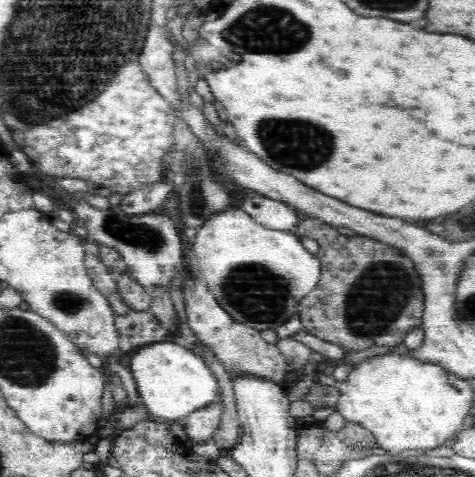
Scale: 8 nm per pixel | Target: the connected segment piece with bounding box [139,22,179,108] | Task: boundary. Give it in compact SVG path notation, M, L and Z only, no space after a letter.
M152 22L149 25L148 34L143 40L139 54L139 63L150 78L151 86L156 86L160 94L172 102L174 108L179 107L173 41L171 38L166 38Z

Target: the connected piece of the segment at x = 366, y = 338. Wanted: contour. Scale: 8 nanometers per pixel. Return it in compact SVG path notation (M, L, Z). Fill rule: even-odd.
M314 217L302 218L292 230L298 236L308 236L318 242L318 257L322 261L322 274L318 284L299 302L297 313L304 330L316 338L338 344L349 352L358 352L371 346L400 344L408 331L421 322L423 292L412 261L401 252L358 235L349 237L338 229Z

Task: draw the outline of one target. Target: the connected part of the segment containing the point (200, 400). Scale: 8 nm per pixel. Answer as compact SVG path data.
M174 337L140 345L129 354L138 395L154 419L172 420L188 416L190 412L214 400L218 383L205 362Z

